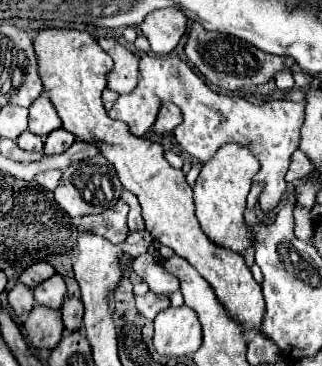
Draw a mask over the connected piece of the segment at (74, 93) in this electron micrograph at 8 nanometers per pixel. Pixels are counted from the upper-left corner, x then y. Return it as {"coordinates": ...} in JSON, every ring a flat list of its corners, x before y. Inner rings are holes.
{"coordinates":[[45,29,35,37,35,53,37,53,37,61,39,61,39,77,45,85,45,89,49,89,49,99,55,105,61,121,63,121,63,129,71,131,77,139,85,141,85,143,93,143,99,153,115,167,119,181,123,183,123,187,127,191,131,191,133,195,137,195,139,205,143,209,143,221,145,221,145,229,165,247,171,247,179,257,187,259,197,273,213,287,217,299,221,301,221,305,225,307,225,311,231,315,231,319,235,319,241,327,241,331,245,335,253,335,259,333,259,325,263,323,263,315,265,315,265,303,263,303,263,293,261,287,253,281,251,271,247,269,243,257,231,249,219,247,217,243,209,241,207,235,203,233,197,217,195,217,195,207,193,207,193,191,191,185,185,179,185,173,181,169,171,167,165,161,165,151,159,143,147,139,147,137,135,137,127,125,123,125,121,121,115,121,107,115,103,103,101,103,101,91,107,85,105,73,111,69,113,61,111,57,97,45,97,41,83,31,75,31,75,29]]}

